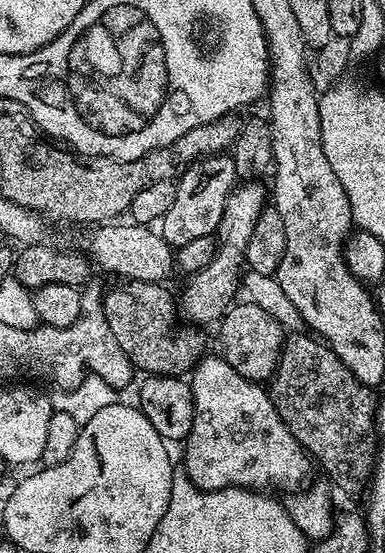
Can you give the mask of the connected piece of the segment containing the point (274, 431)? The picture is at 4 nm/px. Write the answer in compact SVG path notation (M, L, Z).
M206 354L191 372L189 388L195 401L195 417L191 433L183 441L185 447L185 476L200 491L218 491L224 487L248 487L251 491L293 493L310 482L310 454L291 435L287 425L277 415L268 390L260 382L245 379L220 354Z

